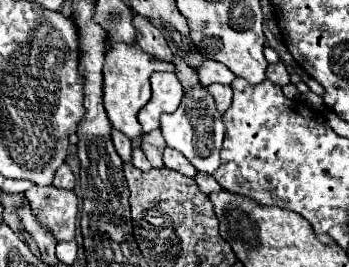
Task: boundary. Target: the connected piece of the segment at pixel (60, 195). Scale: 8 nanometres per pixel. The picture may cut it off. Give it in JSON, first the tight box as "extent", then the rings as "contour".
{"extent":[25,186,79,242],"contour":[[[33,186],[25,192],[25,198],[33,210],[33,216],[43,228],[53,234],[55,242],[75,238],[79,200],[73,190],[61,190],[55,186]]]}

